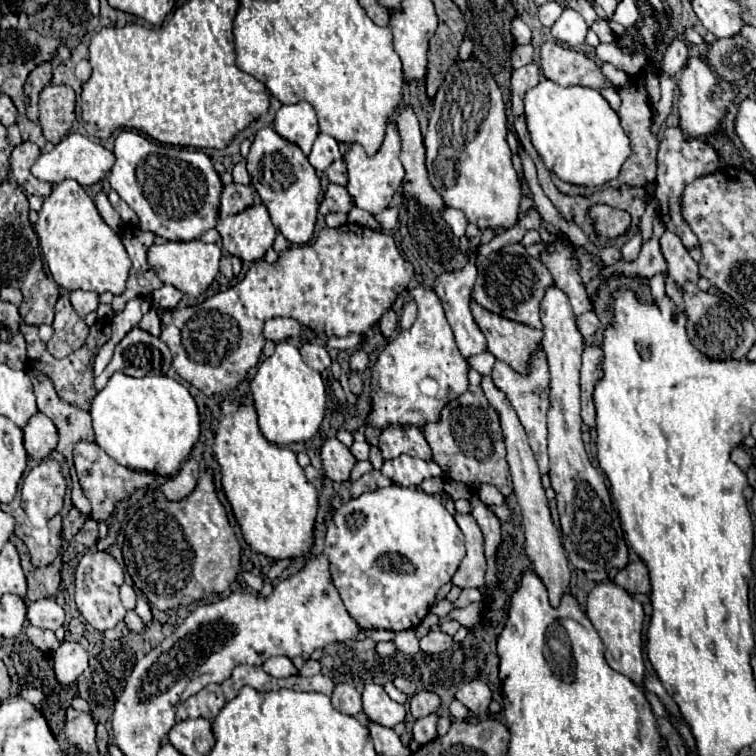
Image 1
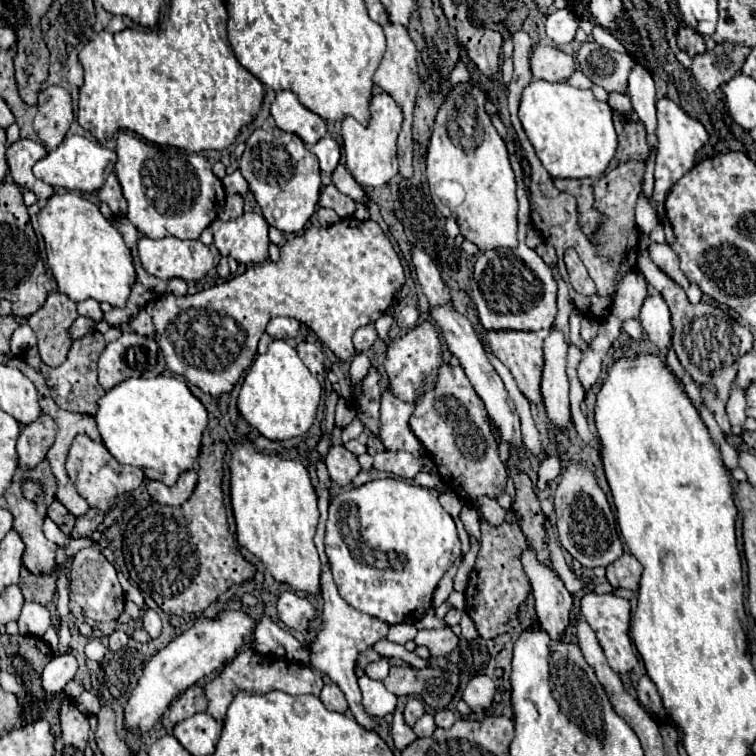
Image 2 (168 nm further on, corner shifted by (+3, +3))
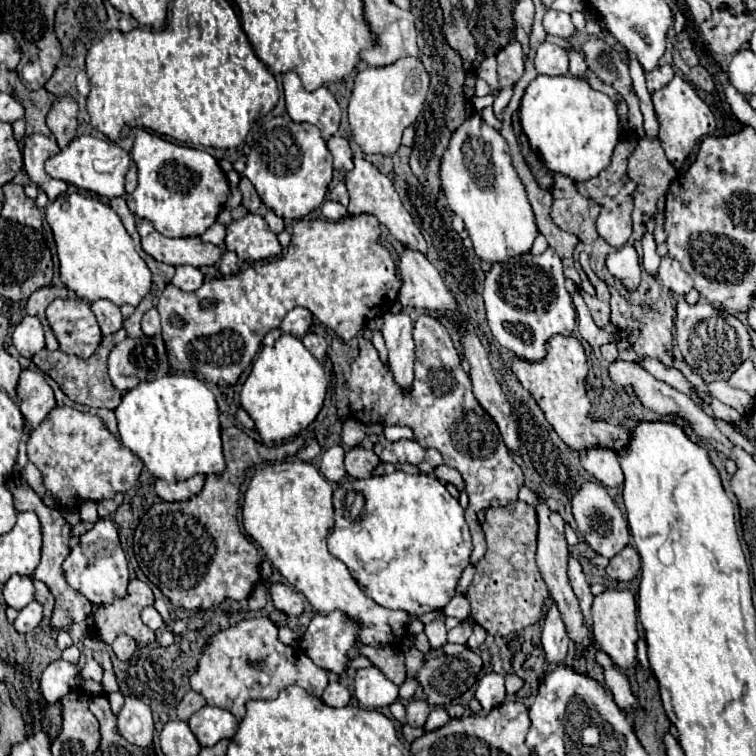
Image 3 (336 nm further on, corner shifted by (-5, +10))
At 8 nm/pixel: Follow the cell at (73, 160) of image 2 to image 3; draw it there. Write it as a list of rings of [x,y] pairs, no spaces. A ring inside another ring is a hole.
[[[94,136],[74,138],[64,150],[60,150],[54,158],[46,162],[46,172],[52,178],[60,178],[68,184],[74,184],[78,190],[94,192],[110,200],[116,196],[126,196],[124,180],[126,180],[128,168],[130,168],[130,154],[126,150]]]

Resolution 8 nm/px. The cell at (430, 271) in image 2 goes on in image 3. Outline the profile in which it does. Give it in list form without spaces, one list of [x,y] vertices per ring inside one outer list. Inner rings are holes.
[[[356,158],[354,160],[354,170],[346,174],[346,188],[348,188],[348,194],[350,194],[350,204],[348,204],[348,214],[350,216],[372,214],[372,216],[378,218],[380,224],[384,224],[390,230],[390,234],[396,240],[404,242],[410,248],[420,250],[422,254],[426,254],[426,240],[422,238],[420,230],[412,222],[406,208],[402,206],[400,196],[398,196],[396,188],[392,186],[392,180],[386,174],[382,174],[372,162],[368,162],[366,158]]]

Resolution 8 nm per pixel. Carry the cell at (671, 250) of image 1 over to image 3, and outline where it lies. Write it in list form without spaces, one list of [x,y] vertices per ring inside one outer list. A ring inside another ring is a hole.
[[[670,256],[662,258],[660,270],[658,270],[658,282],[664,288],[670,288],[674,294],[688,294],[692,290],[692,278],[682,270],[680,262],[672,260]]]

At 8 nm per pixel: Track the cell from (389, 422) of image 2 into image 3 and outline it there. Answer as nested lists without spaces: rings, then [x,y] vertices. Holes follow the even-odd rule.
[[[406,312],[386,314],[382,334],[388,348],[388,364],[396,382],[410,390],[414,378],[414,342],[412,342],[412,318]]]

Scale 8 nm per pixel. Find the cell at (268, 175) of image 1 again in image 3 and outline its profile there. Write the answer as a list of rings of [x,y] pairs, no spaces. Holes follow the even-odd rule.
[[[276,116],[268,122],[264,122],[258,132],[254,134],[254,144],[246,160],[244,176],[254,184],[260,200],[266,204],[266,208],[274,210],[280,218],[302,218],[314,208],[318,208],[326,196],[328,184],[332,180],[332,154],[326,148],[326,142],[320,136],[320,130],[312,124],[298,124],[292,122],[286,116]]]

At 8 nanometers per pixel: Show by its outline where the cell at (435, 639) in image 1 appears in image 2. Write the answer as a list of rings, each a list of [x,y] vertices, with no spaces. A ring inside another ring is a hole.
[[[440,627],[440,629],[422,629],[416,635],[417,646],[424,646],[430,649],[430,655],[448,655],[452,649],[458,645],[458,637],[452,633],[450,627]]]

